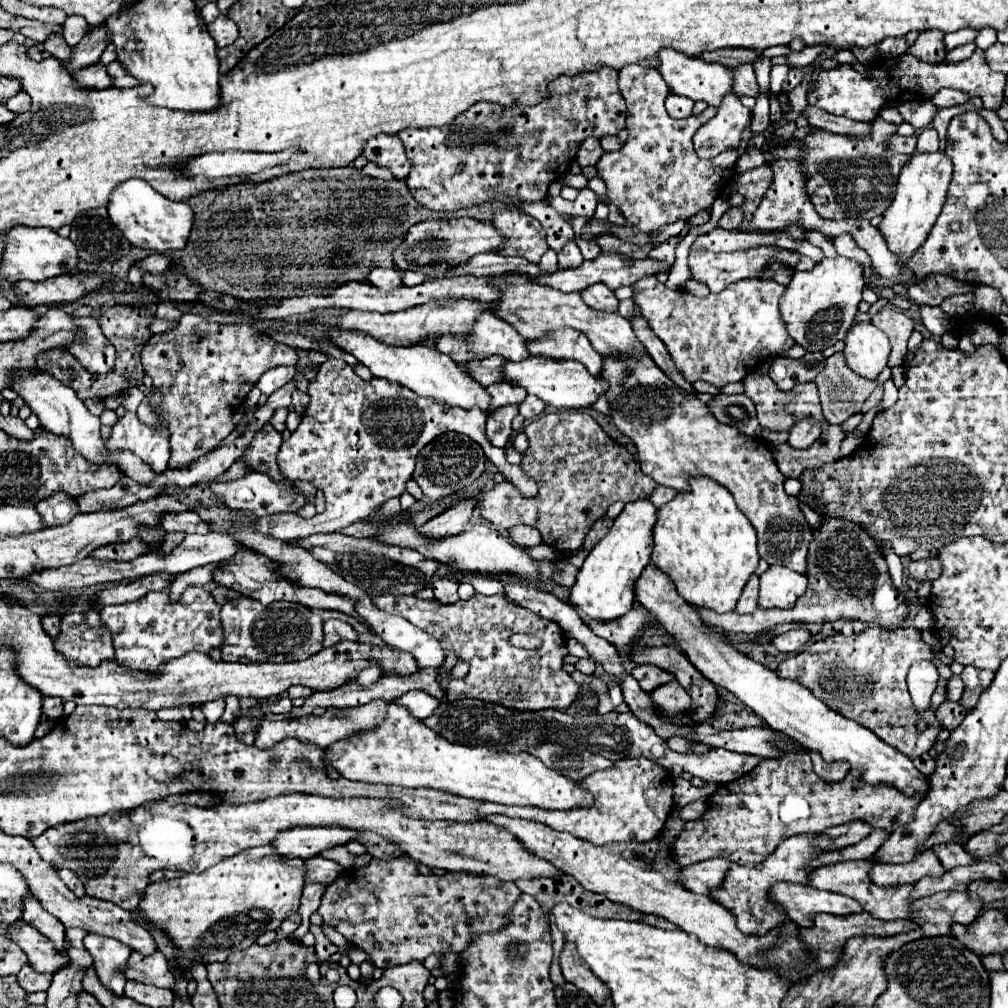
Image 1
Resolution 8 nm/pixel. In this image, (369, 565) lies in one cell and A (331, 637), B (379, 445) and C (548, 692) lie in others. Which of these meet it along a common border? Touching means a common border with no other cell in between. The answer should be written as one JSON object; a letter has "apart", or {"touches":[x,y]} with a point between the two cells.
{"A":"apart","B":{"touches":[315,534]},"C":{"touches":[395,594]}}

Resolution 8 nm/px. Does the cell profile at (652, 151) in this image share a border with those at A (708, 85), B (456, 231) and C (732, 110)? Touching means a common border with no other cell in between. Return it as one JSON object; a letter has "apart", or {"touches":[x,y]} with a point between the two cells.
{"A":{"touches":[663,79]},"B":"apart","C":{"touches":[693,144]}}

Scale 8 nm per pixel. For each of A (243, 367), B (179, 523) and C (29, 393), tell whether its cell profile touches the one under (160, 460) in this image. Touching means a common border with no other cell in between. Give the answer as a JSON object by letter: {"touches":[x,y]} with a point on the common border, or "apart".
{"A":{"touches":[154,426]},"B":"apart","C":{"touches":[134,454]}}

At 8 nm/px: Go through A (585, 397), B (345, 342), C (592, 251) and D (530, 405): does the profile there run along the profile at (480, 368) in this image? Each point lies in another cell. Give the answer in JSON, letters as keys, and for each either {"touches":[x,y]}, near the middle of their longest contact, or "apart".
{"A":{"touches":[500,370]},"B":{"touches":[475,380]},"C":"apart","D":"apart"}

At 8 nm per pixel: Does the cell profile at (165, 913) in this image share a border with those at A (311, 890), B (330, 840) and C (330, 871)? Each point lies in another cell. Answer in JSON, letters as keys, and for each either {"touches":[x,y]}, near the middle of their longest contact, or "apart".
{"A":{"touches":[300,897]},"B":{"touches":[286,855]},"C":{"touches":[306,871]}}

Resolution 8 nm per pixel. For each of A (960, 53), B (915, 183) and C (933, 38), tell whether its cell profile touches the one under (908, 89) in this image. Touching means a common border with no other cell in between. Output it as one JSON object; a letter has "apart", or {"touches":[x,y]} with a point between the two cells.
{"A":{"touches":[960,60]},"B":"apart","C":{"touches":[923,60]}}

